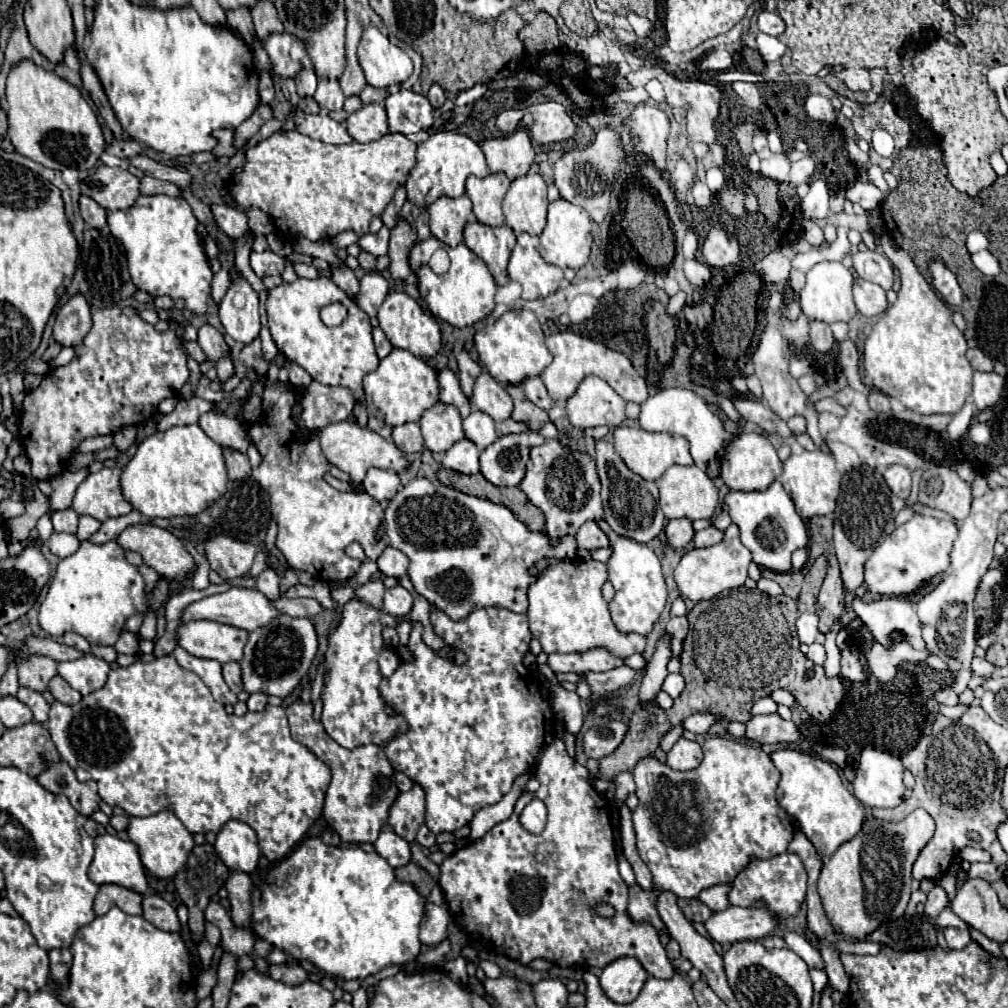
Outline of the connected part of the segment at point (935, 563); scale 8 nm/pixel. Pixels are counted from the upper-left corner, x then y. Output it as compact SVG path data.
M915 513L905 525L897 527L865 563L865 583L871 593L879 595L909 595L923 581L949 567L949 553L953 549L959 529L951 519L935 519Z

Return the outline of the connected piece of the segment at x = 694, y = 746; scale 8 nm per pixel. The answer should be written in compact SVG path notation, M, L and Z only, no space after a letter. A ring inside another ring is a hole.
M679 739L673 749L667 753L667 765L679 771L691 771L695 767L699 767L699 763L703 761L703 749L697 741L687 741L687 739Z

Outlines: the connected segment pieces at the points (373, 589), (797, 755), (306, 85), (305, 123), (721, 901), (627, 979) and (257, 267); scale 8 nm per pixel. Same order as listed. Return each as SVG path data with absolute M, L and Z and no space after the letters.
M373 579L373 581L361 585L355 591L355 599L363 601L365 605L371 605L373 609L381 609L383 607L383 593L385 593L383 581L381 579Z
M779 749L773 751L769 757L781 773L781 781L777 787L779 805L797 821L797 825L815 845L819 855L823 857L833 855L841 843L849 841L861 829L865 809L847 791L837 769L829 761L823 761L819 757L795 749Z
M303 69L297 73L295 83L297 83L299 97L313 97L313 93L317 89L317 75L313 69Z
M297 111L297 115L293 117L295 119L295 129L311 139L319 139L323 143L333 143L333 145L339 145L339 143L351 143L351 135L347 133L345 125L331 119L329 115L307 115L307 113L301 113Z
M721 883L721 885L715 885L715 887L709 887L705 889L699 899L711 907L713 911L723 911L727 909L731 903L729 903L729 891L731 891L731 883Z
M619 957L611 961L601 973L601 989L615 1003L631 1003L649 979L647 969L635 957Z
M263 251L263 253L251 253L251 269L257 273L257 277L267 277L267 275L281 275L285 269L285 259L275 255L273 251Z

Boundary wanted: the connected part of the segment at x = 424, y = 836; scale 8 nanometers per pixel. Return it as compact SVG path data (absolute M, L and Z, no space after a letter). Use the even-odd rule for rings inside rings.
M421 825L419 831L417 831L417 843L425 849L429 849L433 843L435 843L435 835L427 829L427 825Z

